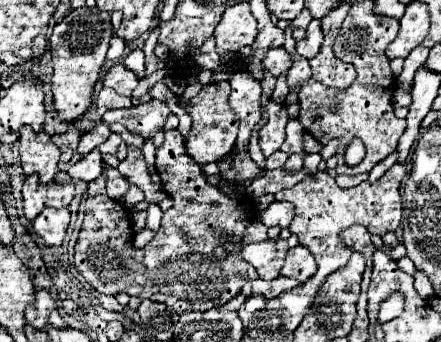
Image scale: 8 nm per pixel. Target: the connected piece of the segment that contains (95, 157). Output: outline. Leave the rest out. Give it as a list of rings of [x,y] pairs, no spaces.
[[[94,149],[92,153],[88,153],[86,157],[82,157],[76,165],[72,165],[68,169],[68,175],[72,179],[82,179],[82,181],[92,181],[96,177],[100,177],[104,171],[102,167],[102,155],[98,149]]]

